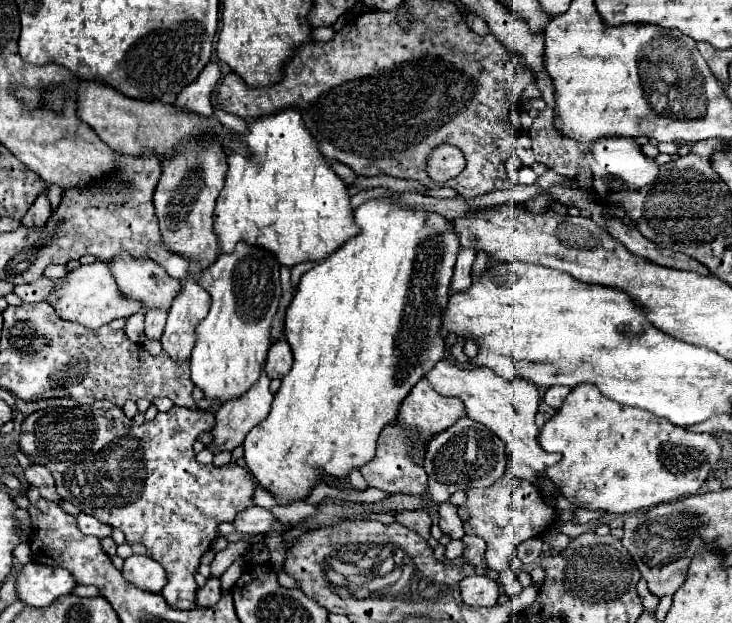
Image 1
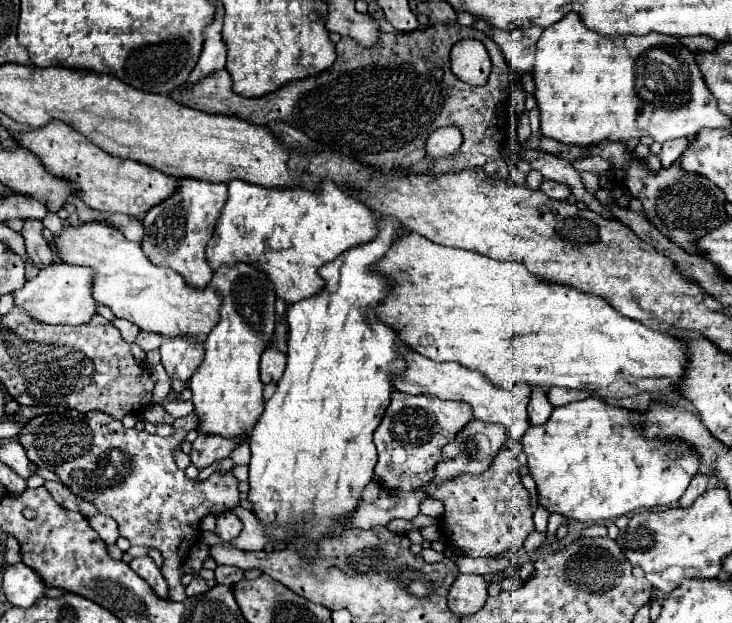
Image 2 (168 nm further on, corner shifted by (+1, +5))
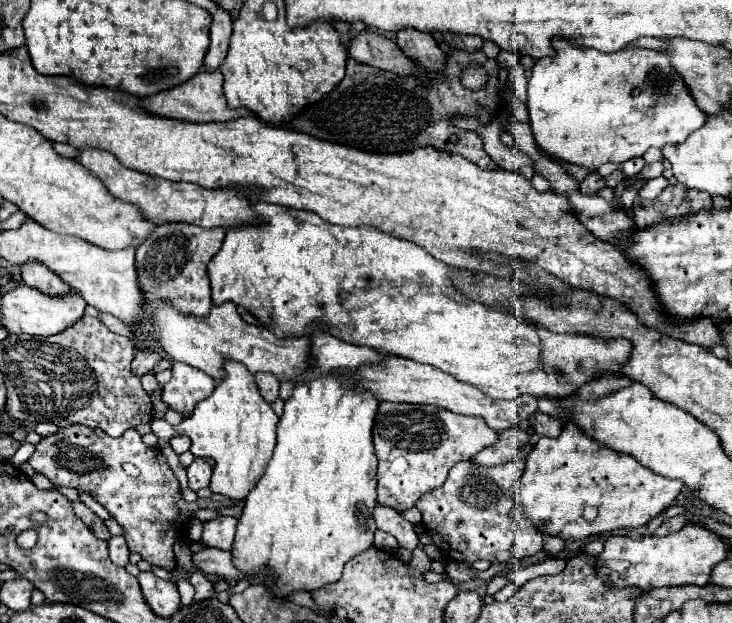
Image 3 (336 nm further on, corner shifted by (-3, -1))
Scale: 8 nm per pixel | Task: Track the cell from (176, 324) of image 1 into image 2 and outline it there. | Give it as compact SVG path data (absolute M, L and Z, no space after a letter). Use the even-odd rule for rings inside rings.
M165 336L161 342L161 364L171 378L189 380L203 354L203 342L191 336Z

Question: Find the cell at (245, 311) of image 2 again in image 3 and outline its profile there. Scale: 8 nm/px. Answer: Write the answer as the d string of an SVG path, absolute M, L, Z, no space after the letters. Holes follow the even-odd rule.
M225 362L225 378L217 384L213 394L197 404L191 418L183 420L177 428L169 426L165 420L151 420L153 434L159 438L173 438L173 434L183 434L191 438L193 456L207 456L215 462L211 492L231 498L233 504L239 504L247 498L247 494L257 484L259 476L263 476L265 466L275 450L275 428L277 414L271 410L261 394L257 392L253 374L247 372L245 366L237 362Z

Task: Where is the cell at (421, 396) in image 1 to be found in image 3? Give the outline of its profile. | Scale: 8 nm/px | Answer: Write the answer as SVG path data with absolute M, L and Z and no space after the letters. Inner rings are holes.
M381 402L377 416L375 416L375 426L373 426L373 448L379 460L377 464L377 504L389 506L397 512L405 512L407 508L413 508L419 496L423 496L429 490L439 488L445 482L447 472L457 462L471 460L483 448L497 442L497 436L499 434L493 428L489 428L485 420L475 418L475 416L453 414L451 410L445 410L439 406Z

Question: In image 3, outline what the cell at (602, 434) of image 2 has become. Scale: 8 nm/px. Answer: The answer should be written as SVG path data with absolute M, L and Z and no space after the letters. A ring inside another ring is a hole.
M567 422L557 438L539 438L527 456L515 502L541 534L583 540L621 528L637 528L671 506L683 486L649 472L631 456L611 452Z

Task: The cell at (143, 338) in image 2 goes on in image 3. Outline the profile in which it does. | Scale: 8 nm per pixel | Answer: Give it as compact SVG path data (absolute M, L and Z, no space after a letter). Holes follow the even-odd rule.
M151 350L139 352L139 354L135 356L133 364L131 364L133 374L135 374L135 376L143 376L143 374L151 372L159 360L161 360L161 354L159 354L159 352L151 352Z

